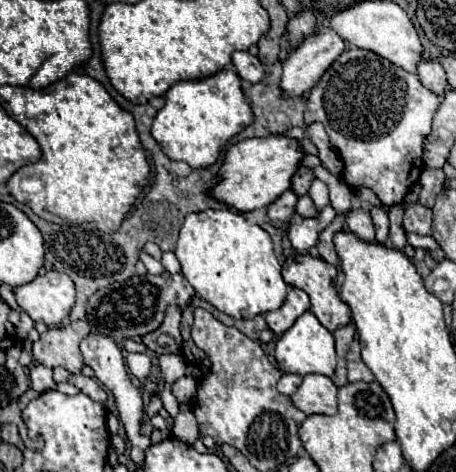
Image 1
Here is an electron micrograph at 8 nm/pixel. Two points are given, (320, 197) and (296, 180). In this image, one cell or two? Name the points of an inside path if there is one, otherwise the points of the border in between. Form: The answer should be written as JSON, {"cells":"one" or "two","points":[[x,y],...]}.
{"cells":"two","points":[[308,194],[311,181],[315,178]]}

